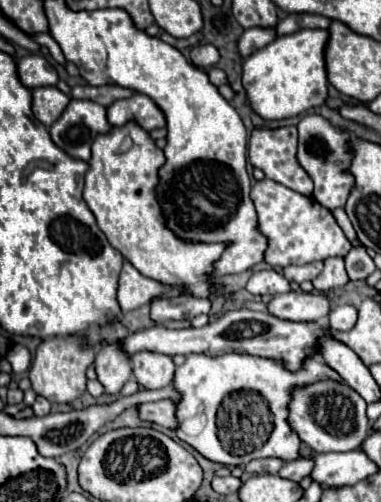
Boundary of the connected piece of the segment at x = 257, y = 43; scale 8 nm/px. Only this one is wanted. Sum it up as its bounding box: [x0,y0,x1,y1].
[239,26,277,58]

